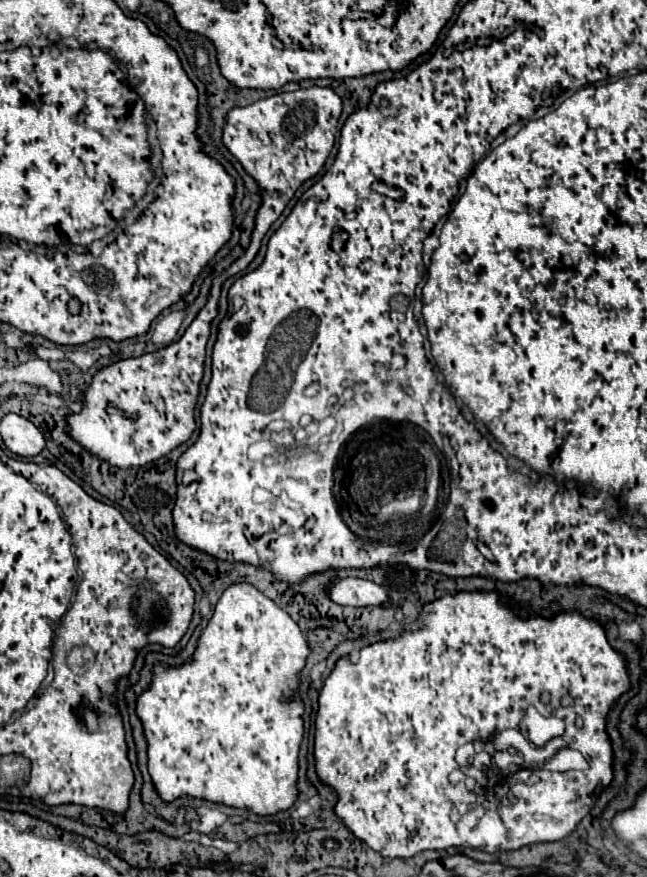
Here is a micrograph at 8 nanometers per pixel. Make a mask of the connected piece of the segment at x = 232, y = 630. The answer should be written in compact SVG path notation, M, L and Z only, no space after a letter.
M232 584L226 588L226 592L220 596L220 600L214 606L214 614L208 622L208 626L202 630L198 638L198 646L192 654L192 660L182 666L164 666L156 664L152 670L152 682L148 688L136 698L136 714L144 726L144 736L148 744L148 772L152 776L152 784L156 794L162 802L174 802L176 798L200 798L216 804L226 804L232 808L250 810L258 816L270 816L278 814L282 810L288 810L296 798L298 798L298 752L304 736L304 702L300 700L298 686L300 686L300 670L306 664L306 658L310 654L308 640L300 632L298 624L282 610L278 608L270 598L266 598L260 590L256 590L252 584Z

